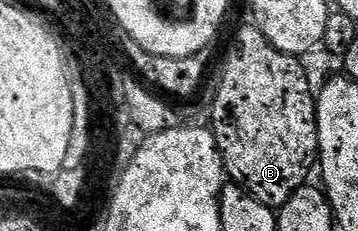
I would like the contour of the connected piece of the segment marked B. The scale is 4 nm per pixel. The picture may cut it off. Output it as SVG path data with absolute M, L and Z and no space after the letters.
M247 22L234 36L226 61L222 64L222 81L214 96L214 109L210 116L214 119L212 131L222 156L225 175L235 184L242 185L251 196L255 196L264 206L279 209L307 183L310 171L315 171L320 160L318 151L318 126L312 109L316 96L312 91L312 81L306 77L301 59L276 50L268 42L266 35L253 23Z

